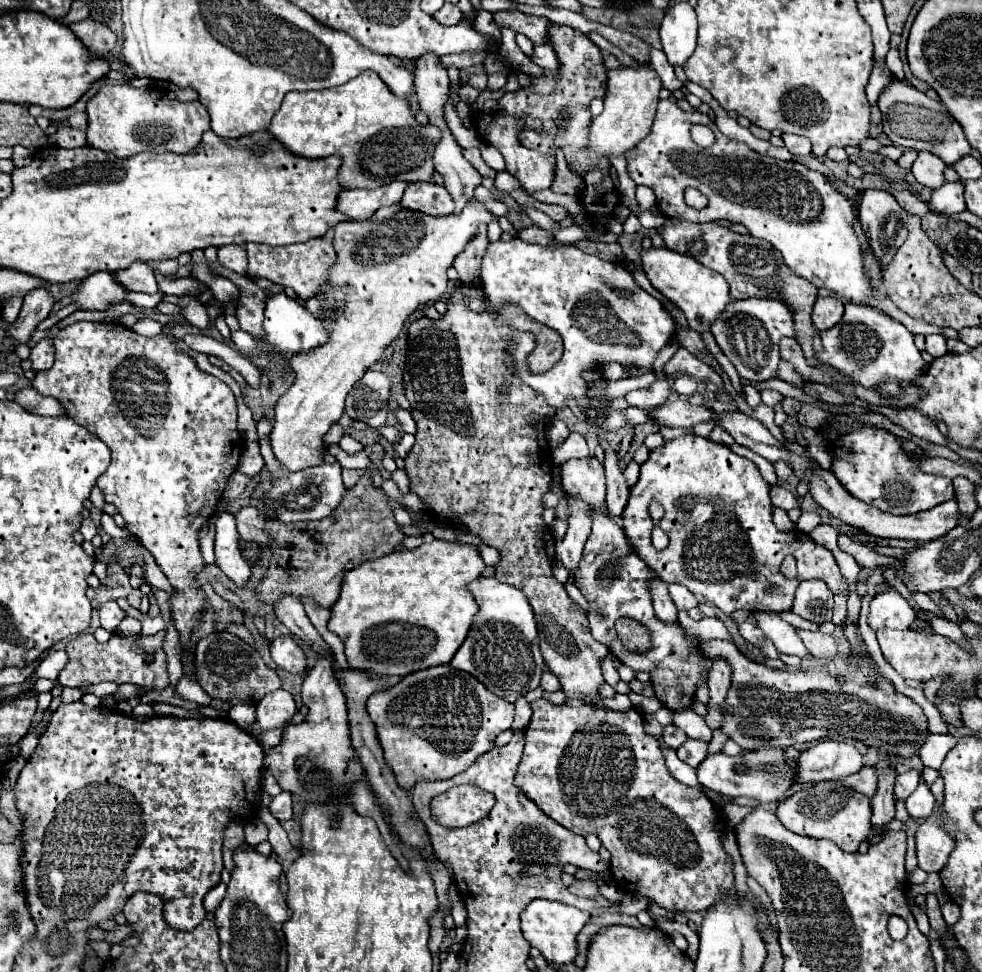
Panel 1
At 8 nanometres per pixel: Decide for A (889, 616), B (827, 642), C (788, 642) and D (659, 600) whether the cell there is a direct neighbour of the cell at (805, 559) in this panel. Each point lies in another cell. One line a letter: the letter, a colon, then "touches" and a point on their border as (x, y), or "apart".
A: apart
B: apart
C: touches (765, 611)
D: touches (662, 579)

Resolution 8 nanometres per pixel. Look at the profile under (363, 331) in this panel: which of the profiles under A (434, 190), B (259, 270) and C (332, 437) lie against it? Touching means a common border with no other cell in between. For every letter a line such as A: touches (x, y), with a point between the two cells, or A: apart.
A: touches (424, 212)
B: touches (329, 272)
C: touches (327, 431)

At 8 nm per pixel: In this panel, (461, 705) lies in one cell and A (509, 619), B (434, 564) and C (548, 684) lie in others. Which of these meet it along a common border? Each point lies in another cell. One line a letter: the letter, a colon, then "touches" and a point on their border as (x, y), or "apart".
A: touches (481, 682)
B: touches (425, 667)
C: apart

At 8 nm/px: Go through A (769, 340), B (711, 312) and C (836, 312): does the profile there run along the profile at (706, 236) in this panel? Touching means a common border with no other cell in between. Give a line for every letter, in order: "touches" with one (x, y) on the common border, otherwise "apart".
A: touches (784, 301)
B: touches (705, 266)
C: touches (810, 313)

